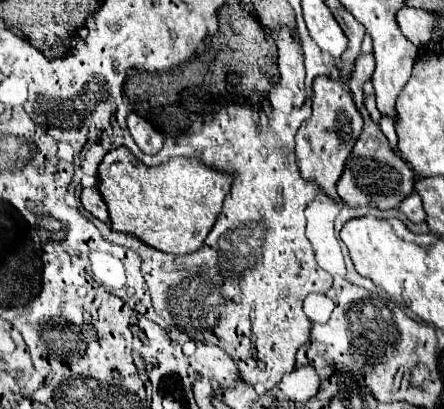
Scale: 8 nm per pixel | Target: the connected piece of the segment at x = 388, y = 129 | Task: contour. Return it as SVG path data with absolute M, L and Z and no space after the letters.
M382 116L378 124L384 135L387 137L390 146L397 153L398 136L395 131L394 122L390 117Z

